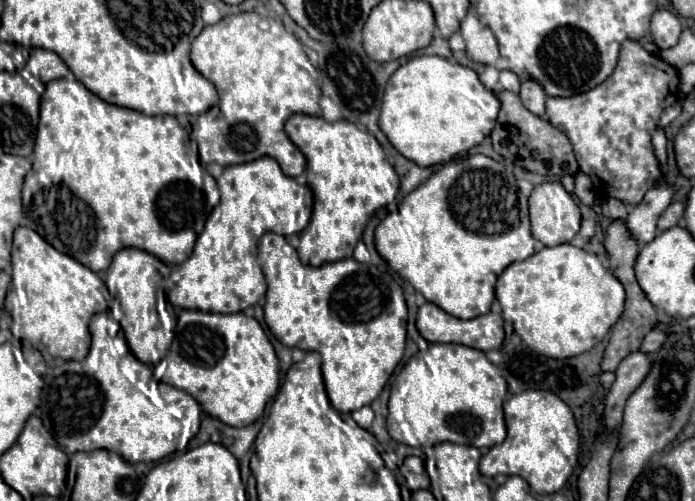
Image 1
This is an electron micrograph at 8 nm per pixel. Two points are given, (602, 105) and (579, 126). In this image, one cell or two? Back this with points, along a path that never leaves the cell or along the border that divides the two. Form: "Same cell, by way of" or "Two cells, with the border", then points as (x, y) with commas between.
Same cell, by way of (593, 108)

